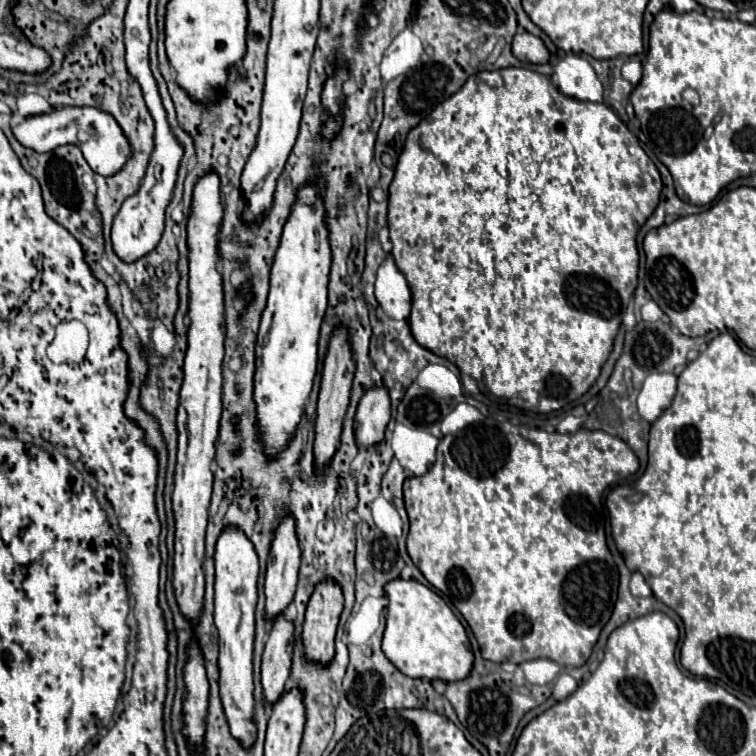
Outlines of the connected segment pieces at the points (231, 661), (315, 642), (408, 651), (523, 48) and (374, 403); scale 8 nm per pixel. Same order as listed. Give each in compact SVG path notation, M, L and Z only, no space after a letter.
M236 525L222 529L214 551L214 625L218 629L220 643L220 699L230 725L232 735L250 747L256 739L256 727L252 721L254 711L254 681L252 681L252 649L254 649L254 609L256 609L256 579L258 579L258 555L252 541Z
M332 581L320 583L310 597L302 631L304 657L308 661L324 667L332 661L334 635L338 617L342 613L342 603L344 599L340 593L340 585L332 585Z
M392 579L384 585L388 597L386 629L382 637L384 655L408 677L460 681L468 677L474 655L464 625L446 605L446 601L414 579Z
M516 33L512 39L512 53L522 63L548 63L550 53L544 43L530 33Z
M384 387L370 389L364 393L364 397L358 403L358 411L354 417L354 437L358 447L372 447L384 439L384 429L390 421L390 397Z

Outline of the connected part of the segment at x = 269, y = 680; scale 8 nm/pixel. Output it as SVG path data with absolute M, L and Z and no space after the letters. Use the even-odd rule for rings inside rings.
M282 615L276 619L276 625L272 625L270 639L262 655L262 689L266 707L272 707L284 693L284 683L290 675L292 643L294 625Z

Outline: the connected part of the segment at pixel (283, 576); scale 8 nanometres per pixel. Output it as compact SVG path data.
M286 515L274 535L266 567L266 621L274 621L292 603L300 567L300 545L296 541L294 519Z

